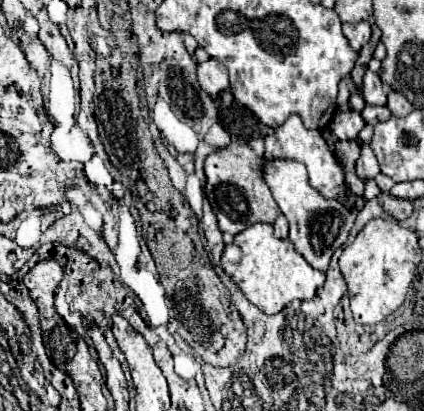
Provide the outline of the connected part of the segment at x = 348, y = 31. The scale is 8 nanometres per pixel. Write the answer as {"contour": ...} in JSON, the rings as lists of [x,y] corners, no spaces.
{"contour":[[[360,21],[356,25],[342,23],[342,31],[354,51],[360,51],[370,41],[370,23],[368,21]]]}

